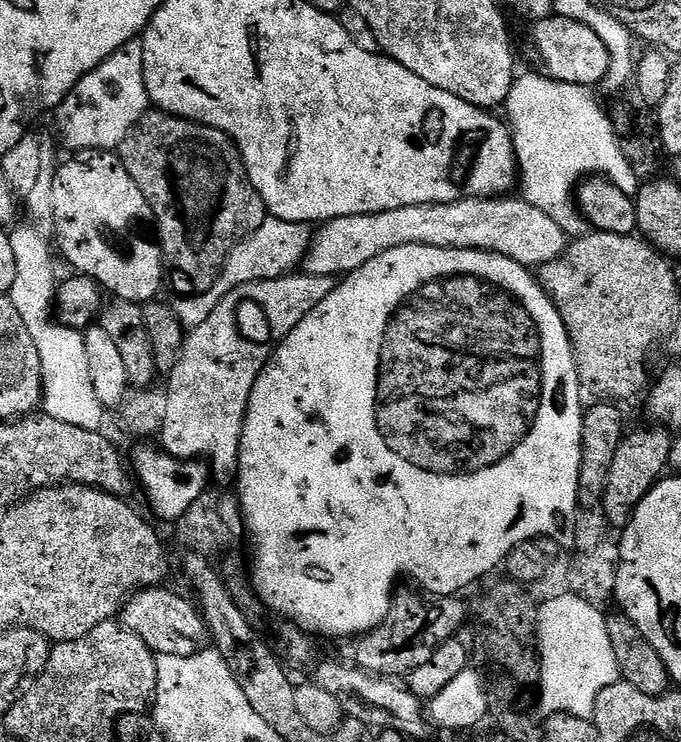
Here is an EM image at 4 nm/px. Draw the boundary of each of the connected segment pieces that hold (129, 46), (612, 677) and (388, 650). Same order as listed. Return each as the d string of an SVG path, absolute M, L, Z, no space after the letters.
M137 38L126 42L110 58L106 58L93 72L87 72L78 86L55 109L56 124L68 150L116 150L126 138L129 130L149 111L148 83L144 77L144 42Z
M558 599L543 610L540 626L540 702L541 709L549 713L569 712L575 716L591 717L596 711L596 699L601 690L618 680L614 649L610 647L610 634L606 630L605 613L600 613L591 599L581 603L576 599Z
M408 592L393 599L388 617L376 627L355 637L351 641L355 667L385 678L400 678L418 667L440 643L449 639L460 623L466 620L466 604L460 598L428 600Z

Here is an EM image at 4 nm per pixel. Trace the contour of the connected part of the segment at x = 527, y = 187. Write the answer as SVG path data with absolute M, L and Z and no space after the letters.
M528 72L522 76L517 75L511 84L510 94L504 103L506 122L509 132L512 133L512 145L515 148L517 171L519 172L518 184L521 199L532 206L537 206L544 214L549 215L559 227L565 237L576 239L587 235L590 225L580 215L576 203L575 190L579 185L581 176L598 173L614 182L624 193L637 195L640 181L630 169L629 162L622 155L618 146L616 132L606 108L602 108L595 92L591 87L582 84L562 83L561 80L551 80L542 72Z

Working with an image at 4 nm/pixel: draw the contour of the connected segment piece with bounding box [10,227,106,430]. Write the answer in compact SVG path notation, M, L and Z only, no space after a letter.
M15 228L11 229L10 235L14 258L18 258L18 278L14 278L10 295L14 310L22 314L22 322L26 322L26 330L30 330L34 346L38 346L44 375L43 411L50 418L58 418L58 422L82 426L82 430L97 430L106 416L106 409L102 402L98 402L98 394L94 392L83 331L68 328L53 319L58 275L52 269L52 252L48 249L48 240L36 228Z

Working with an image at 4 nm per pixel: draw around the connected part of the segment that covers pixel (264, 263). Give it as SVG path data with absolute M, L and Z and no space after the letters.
M275 218L264 220L258 230L251 232L236 245L236 249L224 263L224 269L218 274L218 282L214 282L210 290L196 292L175 301L174 307L181 322L185 326L201 324L206 318L210 318L210 310L214 310L214 306L218 306L218 302L223 296L230 294L230 290L259 280L276 280L279 276L289 275L293 270L299 269L305 253L308 252L309 239L310 228L307 224L295 224Z

